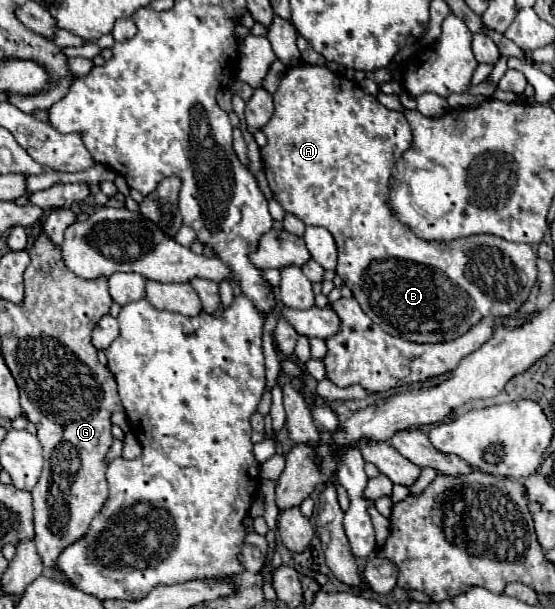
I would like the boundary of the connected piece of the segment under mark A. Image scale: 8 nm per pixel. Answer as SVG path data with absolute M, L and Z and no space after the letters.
M300 64L290 68L282 80L280 86L274 94L274 114L268 120L268 124L262 128L262 132L268 138L268 144L260 150L262 152L262 160L264 160L264 170L266 170L266 180L270 184L270 190L274 192L274 198L282 204L282 208L294 216L298 216L306 226L322 226L326 228L332 236L334 242L338 246L338 266L336 266L336 274L342 278L342 282L352 290L354 298L358 300L358 304L362 306L364 314L376 322L378 326L382 326L388 334L392 336L400 336L404 338L404 334L408 334L408 330L404 330L404 322L392 322L392 258L400 258L400 262L416 262L416 266L440 266L440 270L448 270L448 280L438 288L438 338L440 342L444 340L454 340L456 338L456 330L464 330L468 332L470 326L474 326L478 320L482 320L484 316L508 316L514 314L530 296L530 290L536 284L536 254L532 250L530 244L516 244L516 242L508 242L504 238L498 236L490 236L490 234L478 234L478 236L468 236L468 238L458 238L458 240L448 240L448 242L428 242L418 238L406 224L402 224L396 216L396 212L390 208L388 204L388 194L390 194L390 174L392 174L392 166L402 158L402 154L410 148L412 144L412 132L408 126L408 120L402 112L392 112L388 108L384 108L374 96L366 94L364 90L360 90L358 86L354 86L354 82L350 82L348 78L336 76L332 74L326 66L312 66L312 64Z

